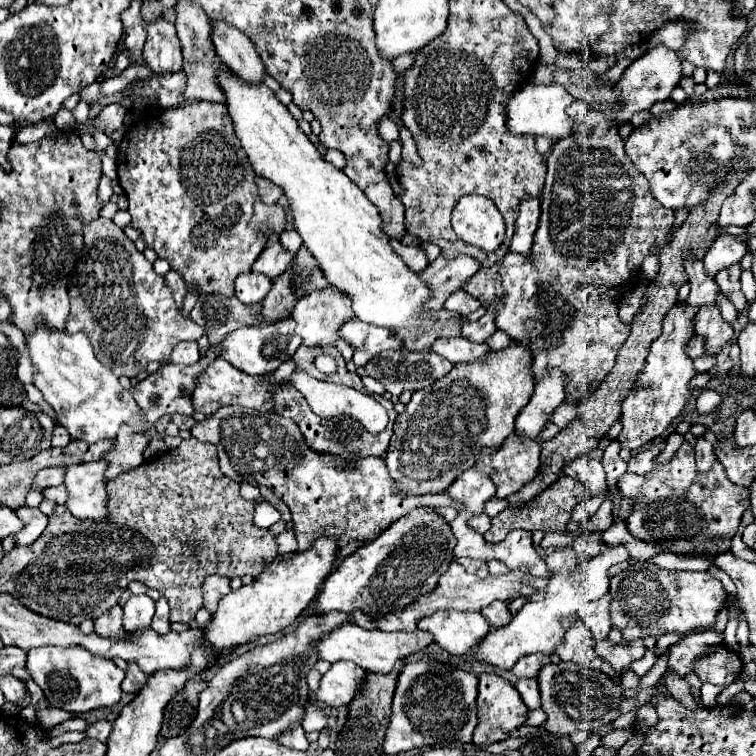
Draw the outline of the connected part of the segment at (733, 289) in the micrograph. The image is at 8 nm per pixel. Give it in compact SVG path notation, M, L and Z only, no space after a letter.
M733 264L733 266L721 270L721 272L715 276L715 282L719 284L719 290L723 292L723 296L725 296L727 300L731 300L733 306L735 306L739 312L743 312L743 310L747 308L747 300L745 300L745 296L743 296L743 292L741 292L741 282L739 282L741 272L743 272L741 264Z

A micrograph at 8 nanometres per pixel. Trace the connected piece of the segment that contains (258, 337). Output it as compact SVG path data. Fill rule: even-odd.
M287 318L267 326L243 326L227 334L223 340L219 358L225 358L227 362L231 362L235 368L239 368L245 374L263 376L263 374L275 372L285 360L289 360L299 348L299 344L301 344L301 338L295 334L295 322Z

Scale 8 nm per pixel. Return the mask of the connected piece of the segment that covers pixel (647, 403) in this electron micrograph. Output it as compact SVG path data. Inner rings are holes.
M675 306L667 312L663 320L663 334L651 344L651 350L645 358L643 370L639 370L631 394L621 402L621 424L623 430L617 436L621 448L637 450L643 444L665 434L669 424L683 412L685 404L693 396L689 382L699 374L693 366L693 360L685 354L683 346L693 336L693 318L697 308Z

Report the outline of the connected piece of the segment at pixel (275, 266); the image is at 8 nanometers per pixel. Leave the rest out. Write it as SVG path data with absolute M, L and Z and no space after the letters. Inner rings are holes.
M271 236L271 242L267 242L263 254L255 260L253 272L265 274L267 278L275 280L277 276L281 276L285 272L285 268L289 264L291 264L291 254L281 248L277 236Z

